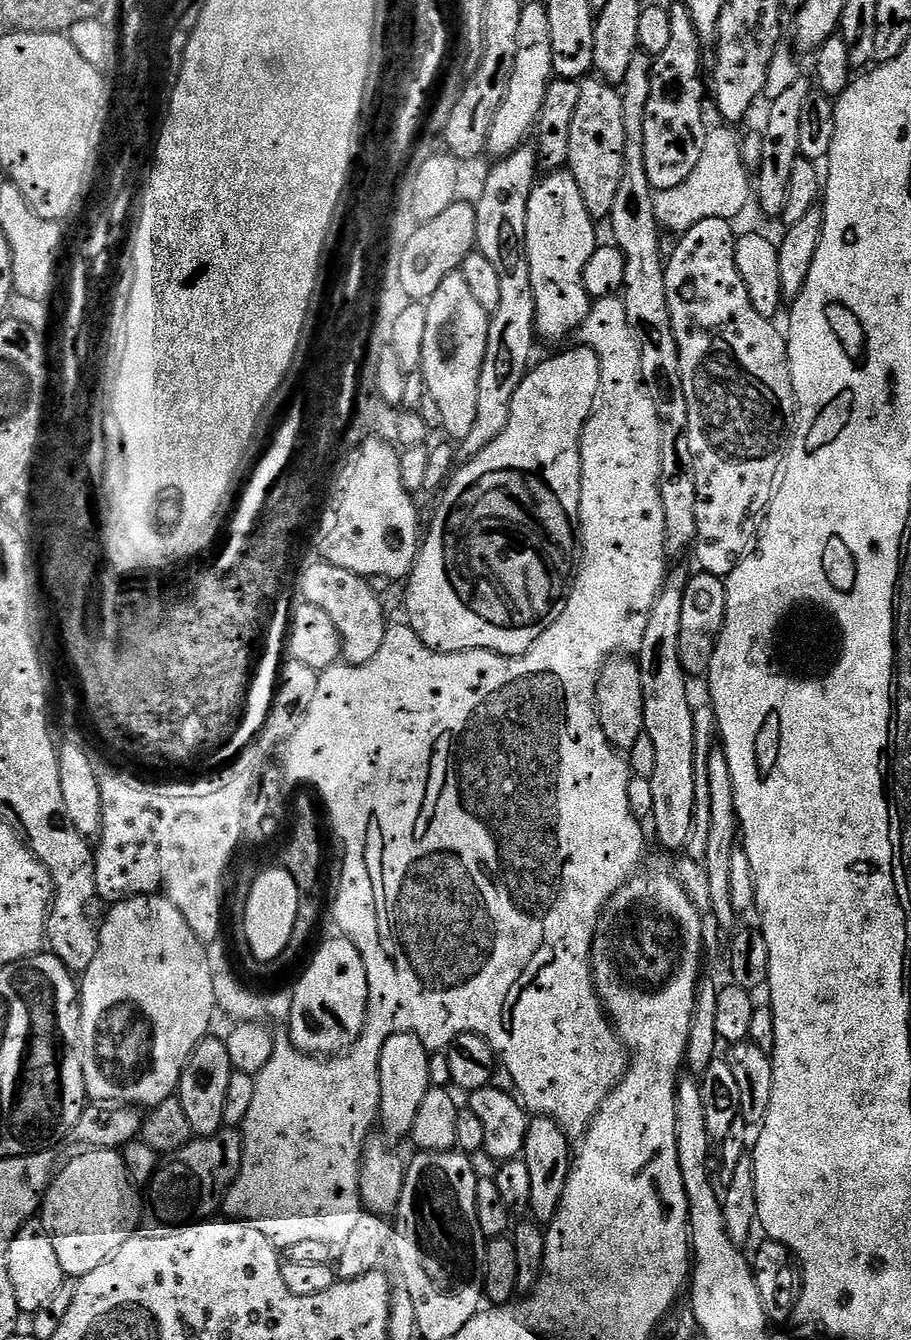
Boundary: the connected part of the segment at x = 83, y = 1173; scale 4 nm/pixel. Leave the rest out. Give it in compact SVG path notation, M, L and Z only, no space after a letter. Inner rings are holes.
M94 1148L84 1150L68 1165L61 1167L53 1175L48 1191L44 1193L42 1205L42 1222L54 1242L54 1251L58 1253L58 1262L62 1262L65 1277L79 1278L90 1274L90 1270L98 1270L102 1262L106 1262L130 1237L137 1235L142 1216L142 1200L136 1197L137 1189L128 1179L128 1171L124 1165L123 1155L111 1148Z

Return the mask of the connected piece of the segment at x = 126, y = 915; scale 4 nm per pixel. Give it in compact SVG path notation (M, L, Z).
M157 894L155 896L133 896L130 900L122 900L107 909L108 917L104 925L99 925L98 935L100 945L94 954L94 962L82 974L78 984L78 999L80 1002L80 1021L76 1034L76 1049L82 1058L82 1078L87 1099L101 1104L113 1106L135 1106L140 1110L152 1108L158 1102L170 1098L179 1089L180 1075L190 1055L198 1046L198 1042L209 1035L212 1024L212 1015L217 1015L216 976L212 974L210 963L207 961L206 946L190 930L186 918L175 908L170 901Z

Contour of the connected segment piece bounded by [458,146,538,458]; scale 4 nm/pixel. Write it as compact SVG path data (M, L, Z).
M535 147L515 148L509 156L493 164L496 165L484 180L480 200L475 201L476 248L486 254L486 259L496 268L502 298L498 310L490 313L488 321L486 358L478 378L478 415L470 434L458 444L459 455L461 452L464 458L476 456L506 430L506 422L510 422L510 402L514 402L518 386L522 386L530 371L532 347L538 344L534 290L530 286L530 262L526 254L526 210L538 179Z

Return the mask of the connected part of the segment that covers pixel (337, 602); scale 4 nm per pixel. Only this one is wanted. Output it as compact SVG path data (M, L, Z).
M322 559L315 563L306 565L300 576L300 592L304 595L301 597L318 606L318 610L323 610L338 628L343 663L362 666L370 662L382 647L382 638L389 627L384 621L384 604L379 594L368 585L371 583L365 577L342 570L342 566L327 564Z

